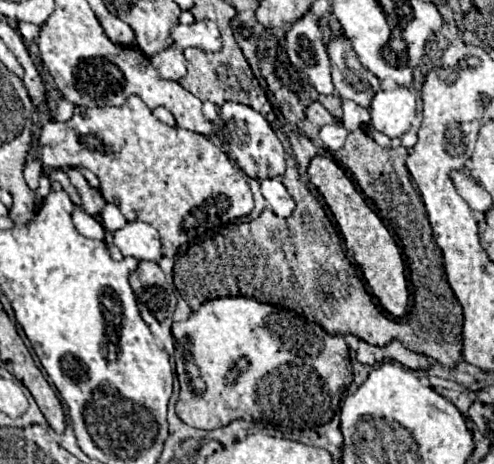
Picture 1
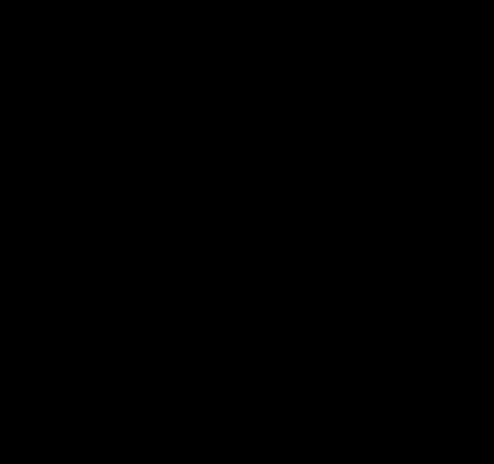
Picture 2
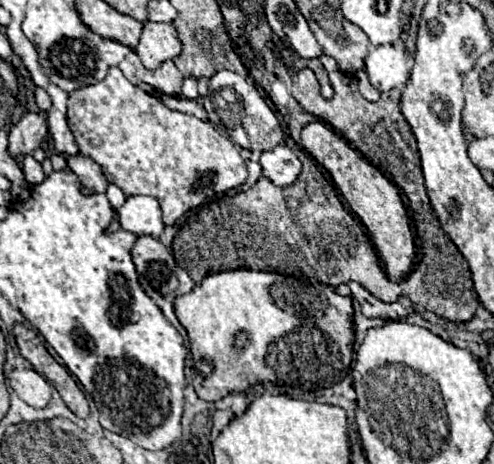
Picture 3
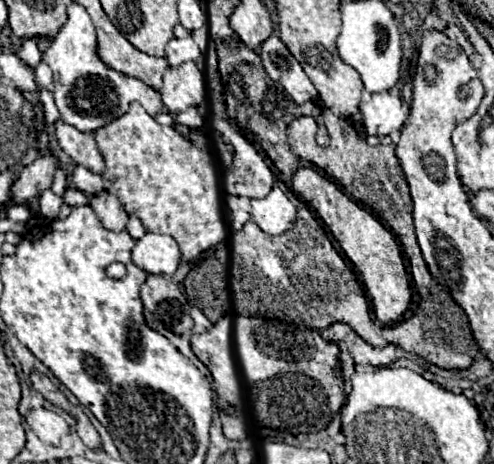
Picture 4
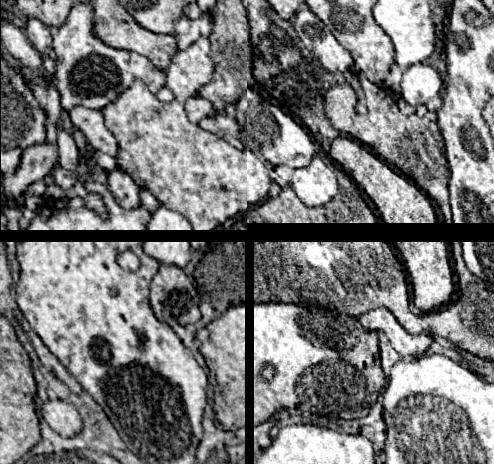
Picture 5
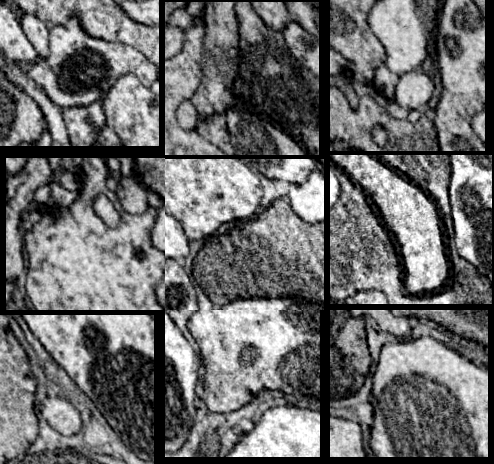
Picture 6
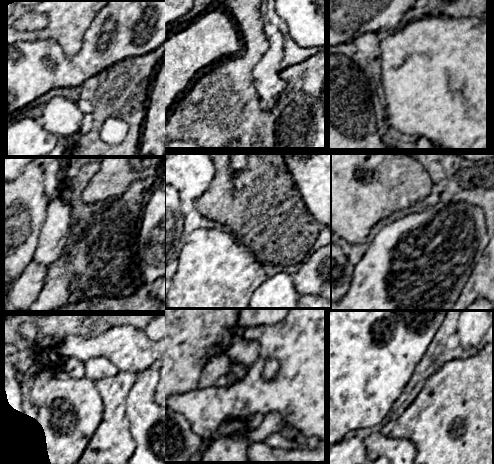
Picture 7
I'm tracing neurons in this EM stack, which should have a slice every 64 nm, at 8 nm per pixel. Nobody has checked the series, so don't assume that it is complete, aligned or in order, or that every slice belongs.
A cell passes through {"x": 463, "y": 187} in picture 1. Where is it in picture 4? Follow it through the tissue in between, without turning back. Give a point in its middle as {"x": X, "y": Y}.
{"x": 489, "y": 207}

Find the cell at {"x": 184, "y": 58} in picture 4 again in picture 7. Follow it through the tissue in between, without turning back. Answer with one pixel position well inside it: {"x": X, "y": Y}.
{"x": 95, "y": 368}

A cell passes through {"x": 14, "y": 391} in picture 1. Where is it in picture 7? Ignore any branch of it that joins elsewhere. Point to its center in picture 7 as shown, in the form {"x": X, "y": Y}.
{"x": 474, "y": 320}

